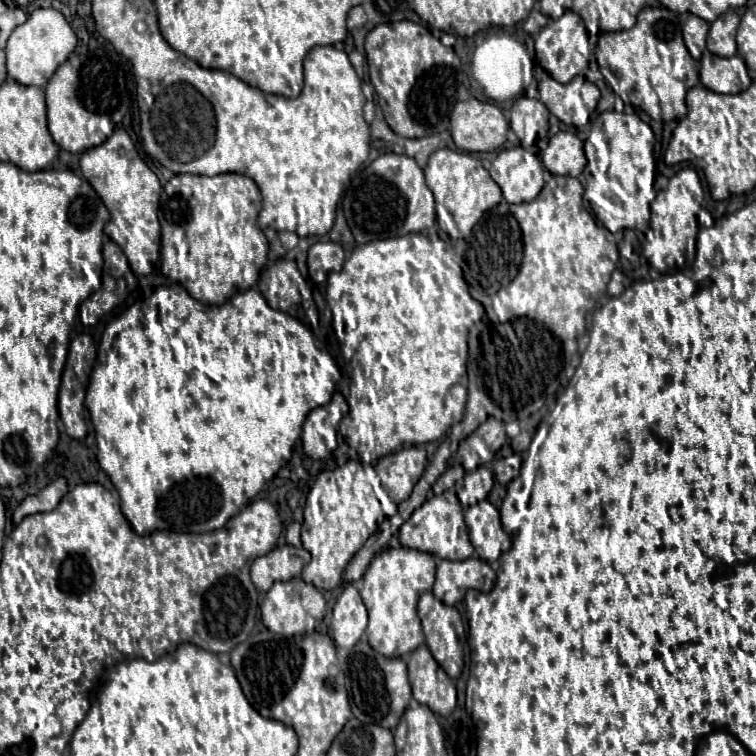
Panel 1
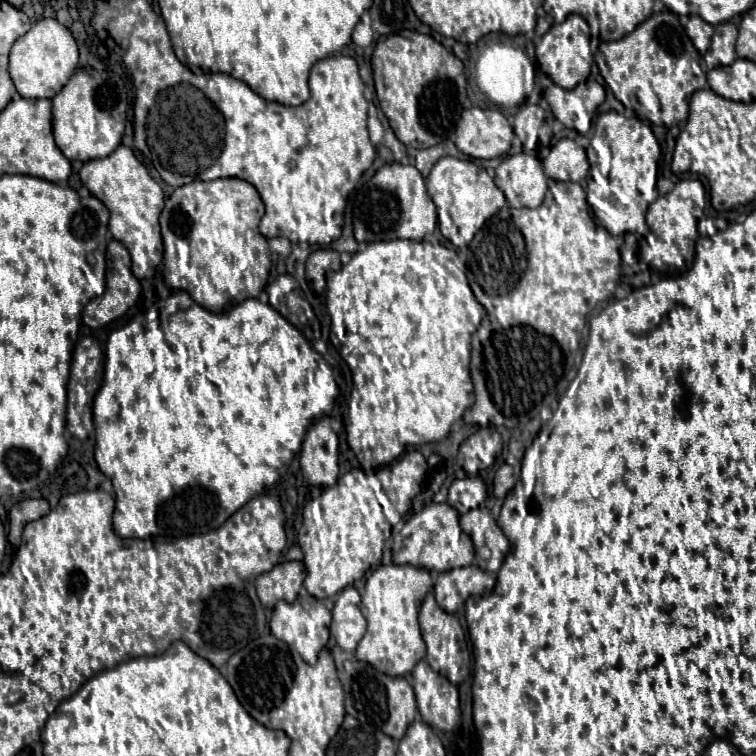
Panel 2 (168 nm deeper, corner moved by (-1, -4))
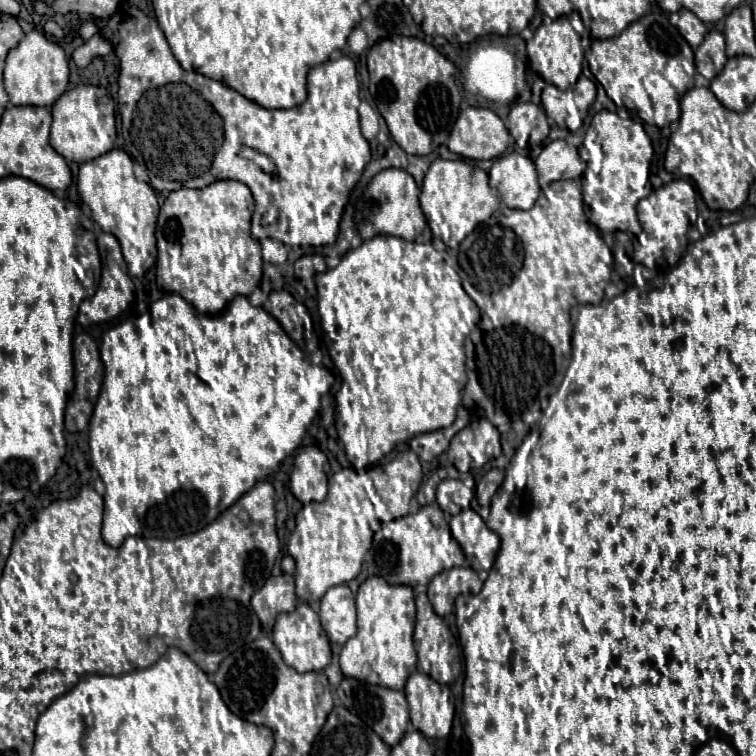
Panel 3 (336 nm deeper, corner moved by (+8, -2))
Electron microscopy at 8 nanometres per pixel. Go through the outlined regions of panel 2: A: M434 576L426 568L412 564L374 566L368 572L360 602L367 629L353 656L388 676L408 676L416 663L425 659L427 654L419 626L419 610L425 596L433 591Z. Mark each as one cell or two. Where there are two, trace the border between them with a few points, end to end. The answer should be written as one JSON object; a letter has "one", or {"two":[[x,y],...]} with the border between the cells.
{"A":"one"}

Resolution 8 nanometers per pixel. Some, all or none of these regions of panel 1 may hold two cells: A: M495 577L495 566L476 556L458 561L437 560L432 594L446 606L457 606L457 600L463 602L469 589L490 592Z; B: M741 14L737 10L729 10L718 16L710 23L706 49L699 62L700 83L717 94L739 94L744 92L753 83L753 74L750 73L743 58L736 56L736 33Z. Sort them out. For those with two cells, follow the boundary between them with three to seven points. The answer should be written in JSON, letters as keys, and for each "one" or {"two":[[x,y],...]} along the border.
{"A":"one","B":{"two":[[706,49],[719,56],[735,56]]}}

